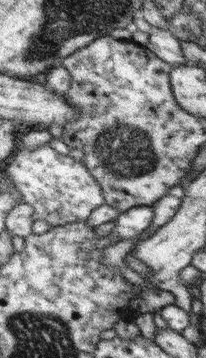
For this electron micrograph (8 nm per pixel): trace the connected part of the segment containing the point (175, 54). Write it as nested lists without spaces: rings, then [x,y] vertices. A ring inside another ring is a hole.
[[[152,28],[149,33],[149,41],[145,46],[163,62],[172,66],[187,64],[186,48],[181,44],[172,32],[167,29]]]

